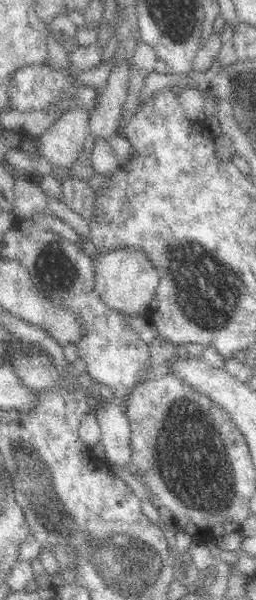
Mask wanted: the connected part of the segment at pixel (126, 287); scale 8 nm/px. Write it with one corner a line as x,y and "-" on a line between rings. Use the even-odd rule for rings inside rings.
125,244
106,252
99,252
92,259
93,283
99,299
113,311
128,317
148,315
149,303
156,292
160,275
143,250

